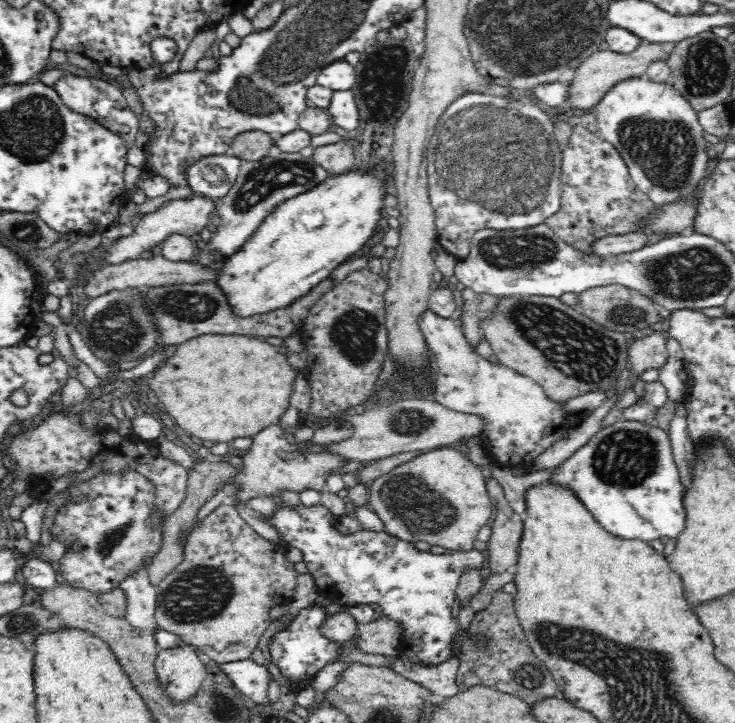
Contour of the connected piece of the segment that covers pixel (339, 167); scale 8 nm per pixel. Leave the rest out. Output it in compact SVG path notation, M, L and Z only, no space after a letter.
M346 141L327 142L324 146L316 146L312 159L317 165L328 171L330 176L347 173L356 162L354 147Z

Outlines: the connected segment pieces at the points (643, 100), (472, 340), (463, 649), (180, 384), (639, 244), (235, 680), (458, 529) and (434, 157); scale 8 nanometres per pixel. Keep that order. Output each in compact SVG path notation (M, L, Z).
M645 76L616 82L594 107L593 113L598 121L599 137L615 146L627 164L632 180L656 206L675 203L680 197L694 196L707 178L713 163L706 153L703 137L706 132L700 126L696 110L670 82L652 82Z
M468 288L462 290L462 298L464 306L459 317L461 329L469 345L475 349L480 340L485 339L480 330L480 322L484 318L492 318L499 298L490 294L477 294Z
M502 589L496 591L489 606L473 614L467 632L471 636L487 636L487 648L475 648L475 644L469 644L469 640L460 646L456 674L460 691L468 690L471 686L486 685L504 691L504 694L511 694L526 703L536 703L546 698L564 699L552 673L533 653L525 638L524 629L515 613L514 595Z
M207 334L179 344L175 354L162 362L155 369L154 376L146 378L144 383L164 404L173 428L178 424L188 432L188 436L183 434L186 438L196 437L198 440L210 440L214 444L254 436L264 426L276 424L290 406L290 396L296 377L296 372L288 364L286 356L260 338L238 336L238 334L234 336Z
M630 232L624 235L610 235L592 244L592 255L598 257L614 257L620 254L633 252L650 244L650 235L644 233Z
M246 659L217 663L217 666L219 676L228 679L252 702L262 706L279 706L276 703L270 703L266 696L270 673L263 664L260 665L252 661L252 659Z
M440 447L422 452L410 462L393 468L388 474L380 475L368 484L368 507L384 523L385 531L393 537L408 542L428 542L434 546L458 551L472 550L478 546L476 536L492 516L492 502L486 488L488 473L475 465L462 449Z
M468 92L456 98L444 114L438 118L436 128L429 145L427 146L427 171L429 199L432 208L435 210L435 228L437 231L438 248L441 252L454 255L456 259L468 258L472 248L472 240L476 232L480 230L522 230L539 226L544 223L552 214L556 214L561 207L561 148L554 136L555 122L531 100L513 100L511 97L499 97L496 94L478 94Z

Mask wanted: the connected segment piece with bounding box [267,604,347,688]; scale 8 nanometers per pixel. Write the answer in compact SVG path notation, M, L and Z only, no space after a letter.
M308 606L299 610L295 619L283 630L271 636L267 650L271 660L278 666L288 684L293 688L312 683L313 677L326 664L346 659L346 647L342 643L330 641L320 632L320 625L326 616L324 606Z

